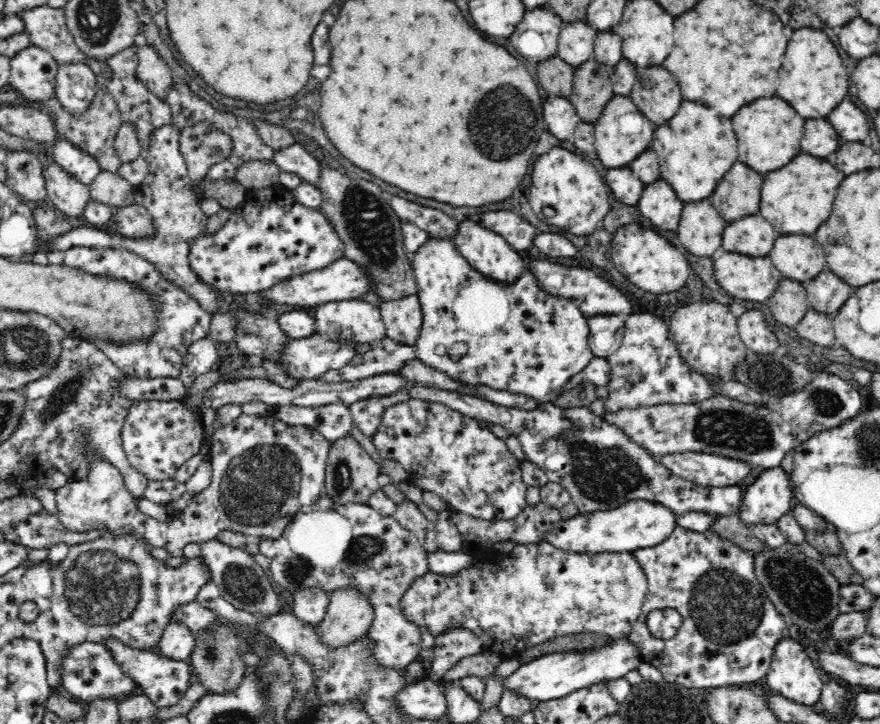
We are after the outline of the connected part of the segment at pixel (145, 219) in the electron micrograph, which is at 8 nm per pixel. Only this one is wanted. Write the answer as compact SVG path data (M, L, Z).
M136 204L128 206L118 206L112 210L112 218L108 224L107 231L120 233L124 237L140 238L146 234L152 234L152 215L146 208Z

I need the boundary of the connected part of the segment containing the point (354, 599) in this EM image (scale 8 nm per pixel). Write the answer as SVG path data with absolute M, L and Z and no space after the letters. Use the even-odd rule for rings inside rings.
M349 586L329 593L329 603L318 633L326 647L338 648L366 635L374 618L368 597Z

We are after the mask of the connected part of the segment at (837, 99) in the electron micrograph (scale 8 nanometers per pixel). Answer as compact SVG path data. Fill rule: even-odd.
M812 28L794 30L780 68L778 96L784 98L802 118L822 118L828 116L846 98L848 88L848 70L842 64L842 58L838 56L838 50L828 34Z

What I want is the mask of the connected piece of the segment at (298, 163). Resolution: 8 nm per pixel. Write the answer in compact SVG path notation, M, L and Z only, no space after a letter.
M294 142L287 148L274 151L272 161L282 171L297 174L303 182L318 184L321 165L309 145Z

